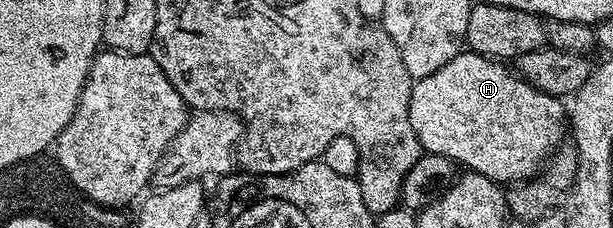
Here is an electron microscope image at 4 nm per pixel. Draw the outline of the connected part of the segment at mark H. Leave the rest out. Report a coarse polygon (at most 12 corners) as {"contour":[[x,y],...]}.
{"contour":[[471,50],[417,80],[425,153],[501,186],[563,142],[566,104]]}

